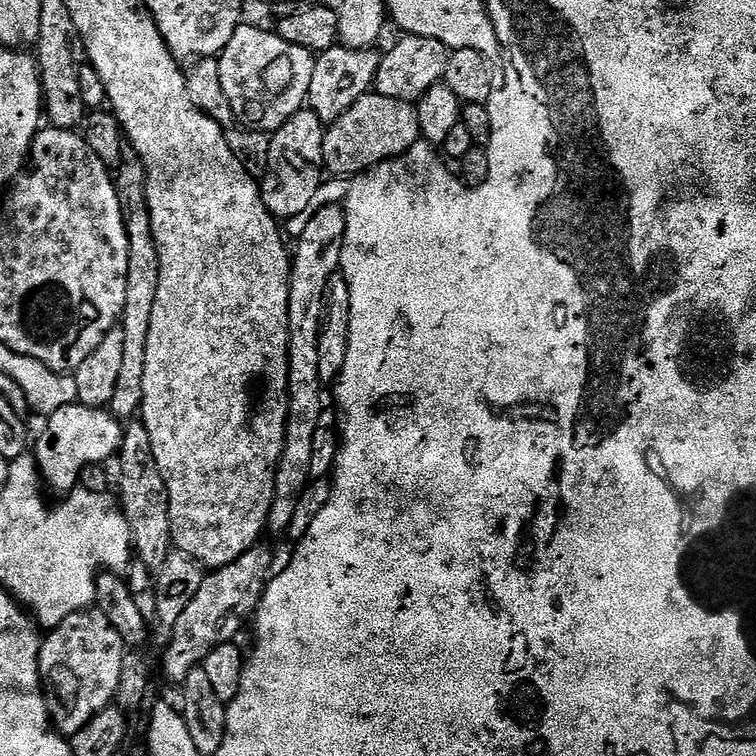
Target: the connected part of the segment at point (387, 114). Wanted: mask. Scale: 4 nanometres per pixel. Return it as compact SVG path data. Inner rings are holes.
M375 90L367 92L342 118L327 125L324 134L324 167L336 176L355 178L367 174L382 162L401 156L410 146L421 143L419 118L409 101L386 98Z

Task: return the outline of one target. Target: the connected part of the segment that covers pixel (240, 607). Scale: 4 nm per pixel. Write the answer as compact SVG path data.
M257 546L240 556L224 568L212 570L205 575L198 594L190 602L178 619L173 630L173 638L166 647L164 672L170 679L183 682L220 644L227 644L237 639L236 635L244 628L244 623L257 615L264 599L268 571L272 568L272 556Z

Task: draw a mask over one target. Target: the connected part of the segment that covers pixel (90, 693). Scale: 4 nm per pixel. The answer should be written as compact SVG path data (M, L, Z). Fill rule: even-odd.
M99 610L76 612L43 637L40 658L42 691L48 701L48 715L52 717L52 727L61 736L71 738L78 734L78 730L86 727L103 708L109 707L115 701L125 657L126 645L122 634L114 630L114 626Z

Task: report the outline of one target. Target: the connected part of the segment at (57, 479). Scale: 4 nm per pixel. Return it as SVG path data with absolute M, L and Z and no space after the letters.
M74 403L63 406L52 415L47 417L48 425L44 428L44 433L40 436L40 441L34 444L34 459L36 467L40 469L41 481L49 489L67 494L81 483L82 477L87 468L107 465L107 460L117 455L124 445L125 425L117 420L109 411L104 408L91 408L88 404Z

